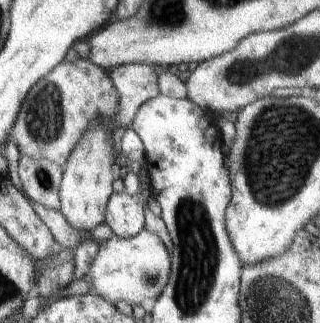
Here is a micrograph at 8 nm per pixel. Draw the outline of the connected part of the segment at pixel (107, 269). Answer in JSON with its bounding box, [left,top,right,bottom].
[84,229,172,306]

